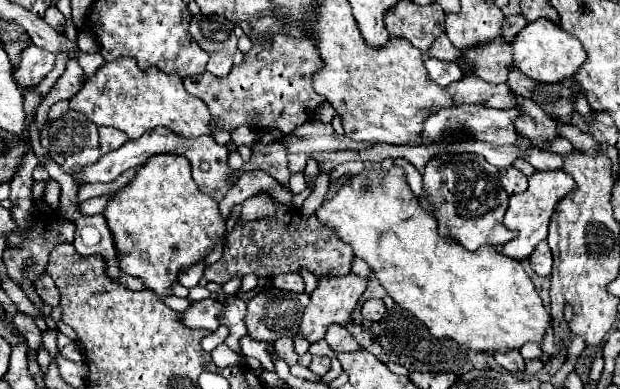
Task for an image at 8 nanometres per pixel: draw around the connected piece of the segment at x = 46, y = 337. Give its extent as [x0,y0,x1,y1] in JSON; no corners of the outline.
[43,329,59,357]

